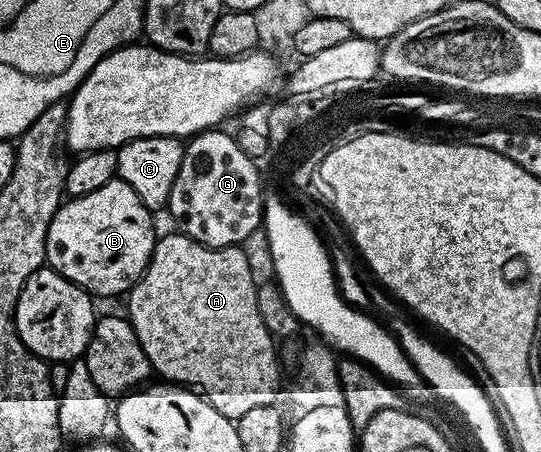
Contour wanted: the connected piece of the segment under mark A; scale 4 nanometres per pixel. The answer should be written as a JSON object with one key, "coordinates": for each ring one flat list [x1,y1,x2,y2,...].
{"coordinates":[[180,233,163,237,153,244,153,256,149,258,149,264,145,272,141,274,141,279,135,284,132,291,127,295,127,318,131,326,135,329,135,337,139,337,139,345,143,353,149,358,149,366,154,372,162,375,162,380,173,385,184,385,190,389,196,389,204,395,205,400,219,413,223,413,227,418,236,421,243,417,243,413,255,409,255,405,271,405,277,403,277,351,275,340,270,335,267,325,263,325,263,317,259,317,259,305,257,304,257,283,253,279,253,271,249,268,249,259,241,252,240,246,235,247,208,247,199,241,195,241,189,235]]}

